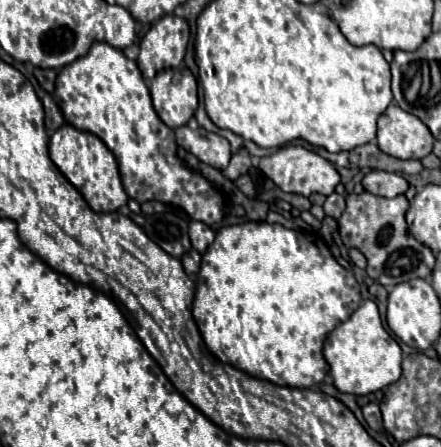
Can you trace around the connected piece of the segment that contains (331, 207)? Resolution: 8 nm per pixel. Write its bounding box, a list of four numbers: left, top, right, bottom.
[323,192,345,218]

